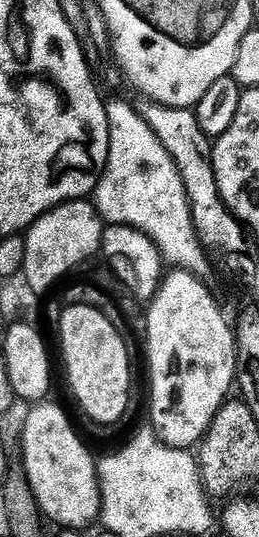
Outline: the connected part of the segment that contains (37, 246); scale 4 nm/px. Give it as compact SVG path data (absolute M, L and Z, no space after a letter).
M70 199L58 207L52 207L31 224L25 232L25 261L21 272L26 286L37 293L44 293L62 275L67 275L78 263L86 261L90 255L99 255L103 246L105 220L99 215L94 202L87 199Z

